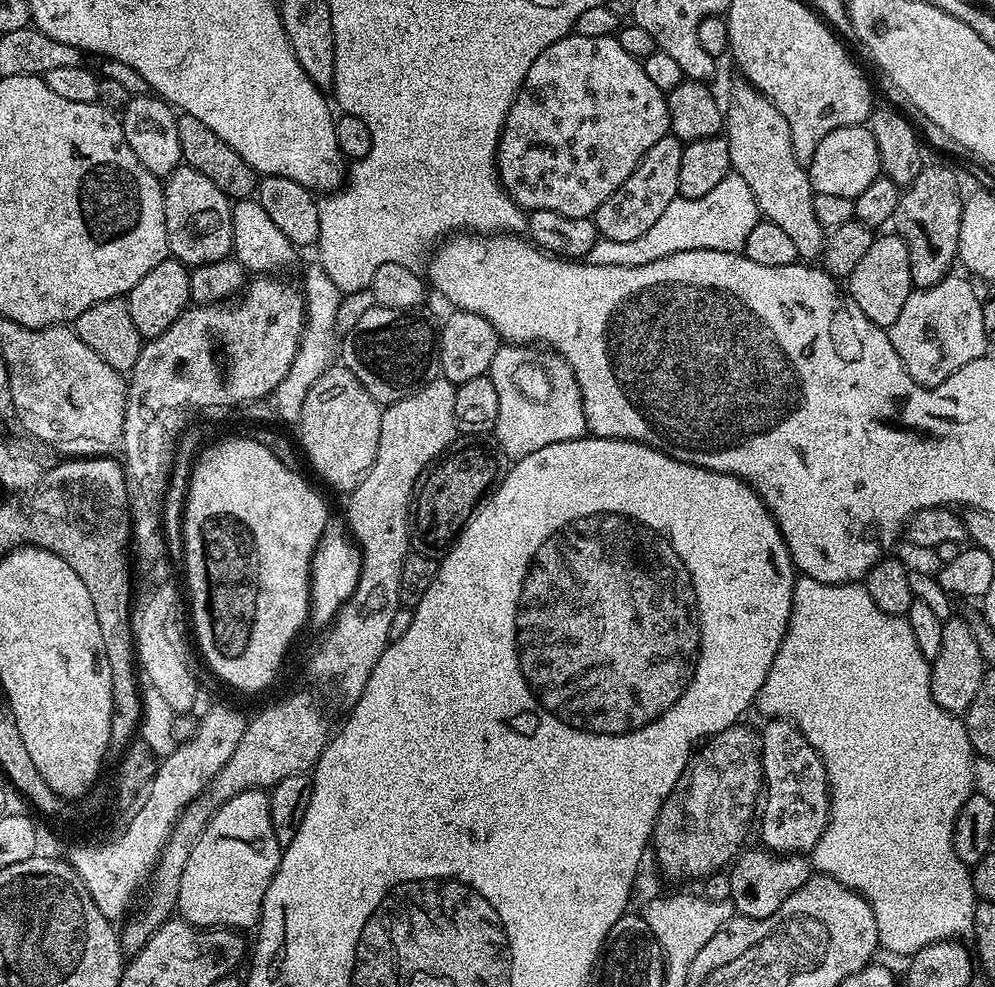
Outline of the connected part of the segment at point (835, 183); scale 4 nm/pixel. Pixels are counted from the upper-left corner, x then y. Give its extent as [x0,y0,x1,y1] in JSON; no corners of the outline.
[806,127,882,200]

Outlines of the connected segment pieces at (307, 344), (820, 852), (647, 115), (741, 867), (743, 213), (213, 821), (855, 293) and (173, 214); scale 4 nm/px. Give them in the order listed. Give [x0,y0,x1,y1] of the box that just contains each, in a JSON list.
[[270,262,342,425],[755,574,977,958],[496,34,670,218],[728,850,810,920],[586,171,760,266],[178,788,282,929],[846,234,914,329],[164,163,232,266]]

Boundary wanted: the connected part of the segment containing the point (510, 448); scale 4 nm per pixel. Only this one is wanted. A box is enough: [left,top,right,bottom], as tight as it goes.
[487,344,588,458]

